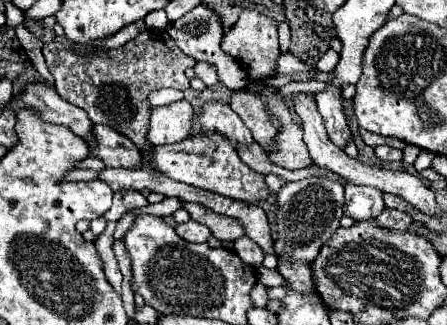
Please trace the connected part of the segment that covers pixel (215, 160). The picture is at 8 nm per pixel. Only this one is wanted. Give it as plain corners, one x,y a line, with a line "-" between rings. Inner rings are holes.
200,132
182,142
176,142
176,144
156,146
154,164
164,176
168,176
172,180
186,182
186,184
192,184
202,190
210,190
214,194
220,194
220,196
226,196
232,200
258,204
258,202
270,198
270,190
264,182
264,176
254,172
252,168
248,168
238,158
230,140
224,138
220,132

